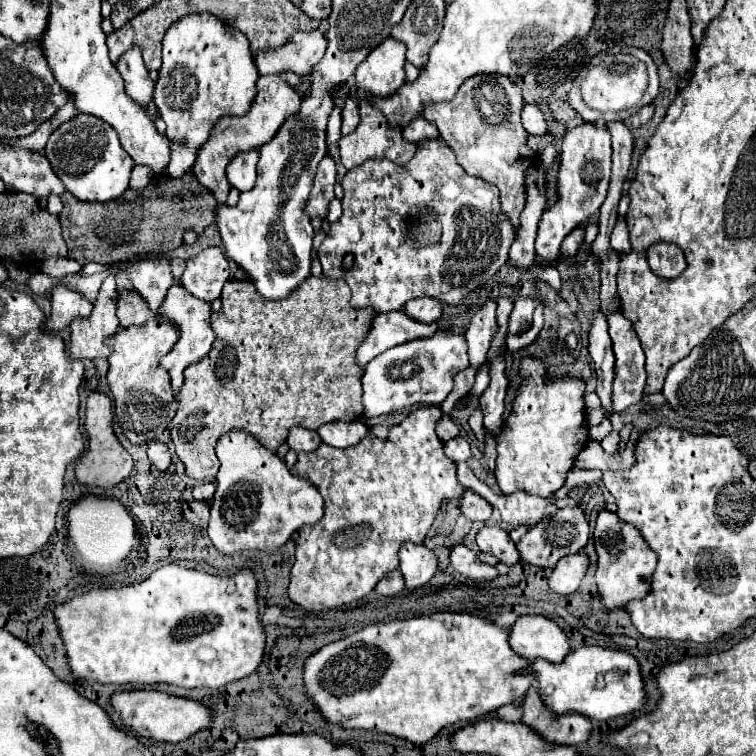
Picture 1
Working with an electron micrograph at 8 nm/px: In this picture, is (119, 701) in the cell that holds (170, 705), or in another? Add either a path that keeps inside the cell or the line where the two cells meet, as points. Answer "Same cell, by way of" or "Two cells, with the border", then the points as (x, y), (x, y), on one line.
Same cell, by way of (145, 697)

